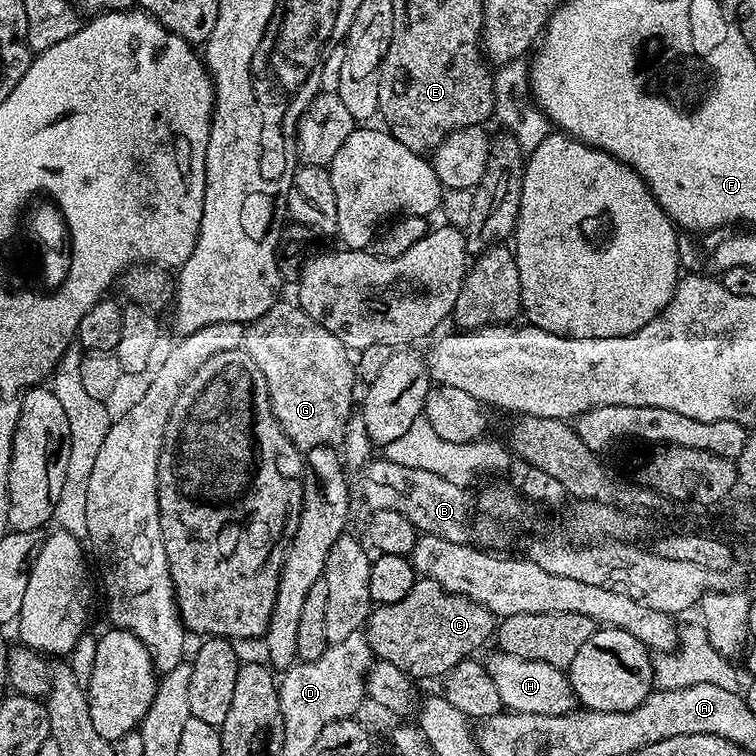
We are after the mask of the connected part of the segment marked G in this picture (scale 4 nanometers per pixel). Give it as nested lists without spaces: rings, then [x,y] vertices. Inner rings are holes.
[[[287,298],[276,301],[266,314],[262,314],[247,325],[244,334],[243,351],[262,370],[266,378],[266,388],[270,402],[282,430],[292,439],[292,443],[301,450],[336,446],[344,439],[348,423],[354,419],[352,412],[352,391],[358,385],[358,377],[350,350],[330,330],[315,321],[300,305]]]

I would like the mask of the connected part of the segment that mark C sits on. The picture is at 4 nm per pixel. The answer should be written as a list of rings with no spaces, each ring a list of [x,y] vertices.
[[[420,578],[410,594],[402,598],[402,602],[373,607],[372,614],[368,617],[366,635],[375,657],[398,666],[398,670],[411,676],[413,681],[421,682],[420,680],[432,680],[435,676],[447,676],[451,668],[458,666],[458,662],[469,659],[487,640],[491,641],[497,627],[497,617],[486,610],[486,606],[474,602],[468,596],[448,592],[438,582]]]

